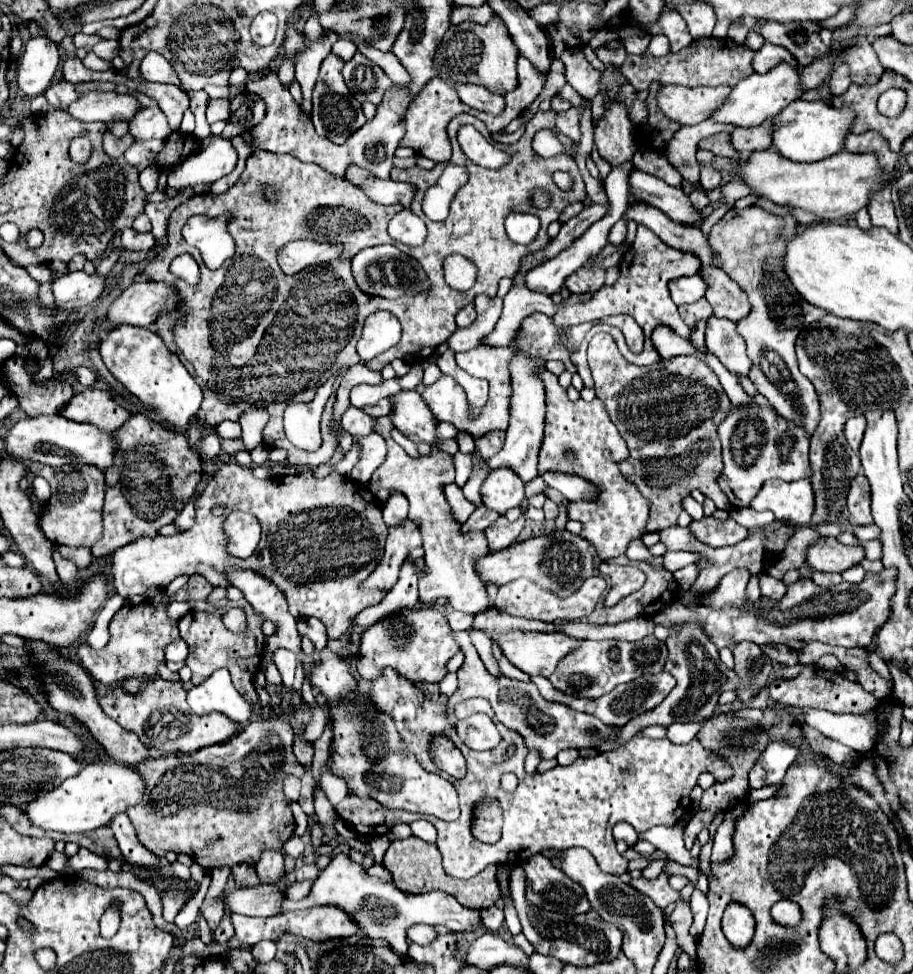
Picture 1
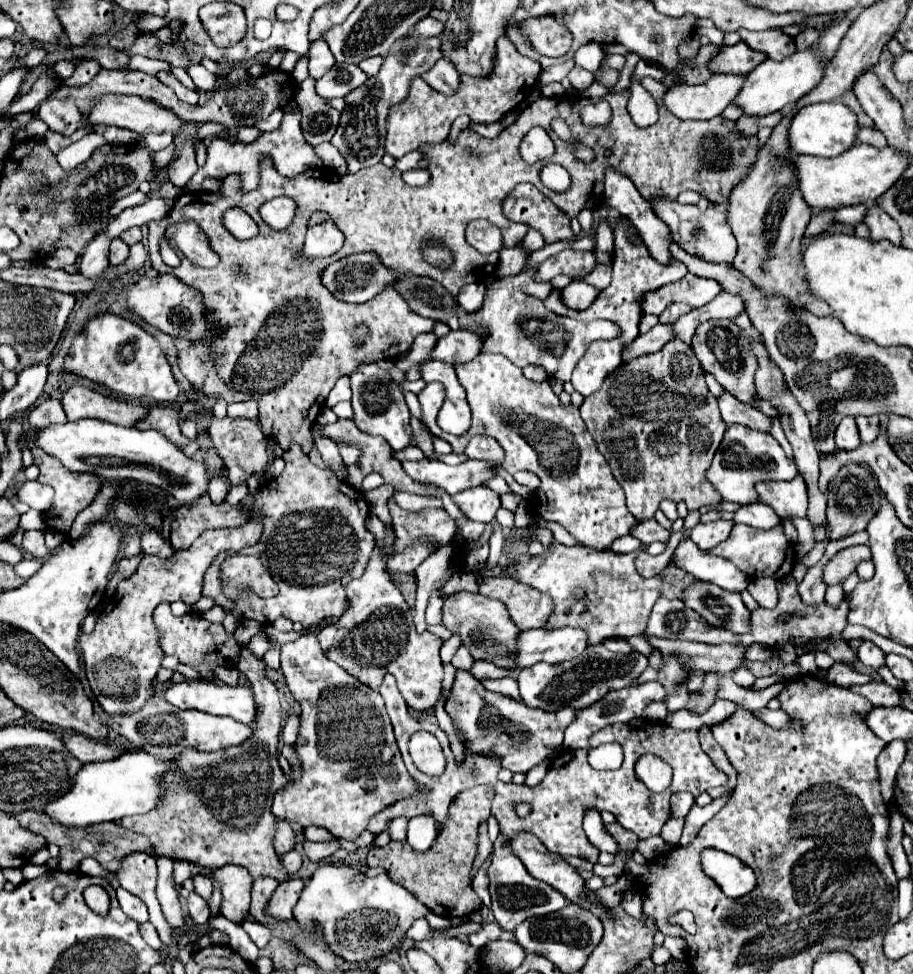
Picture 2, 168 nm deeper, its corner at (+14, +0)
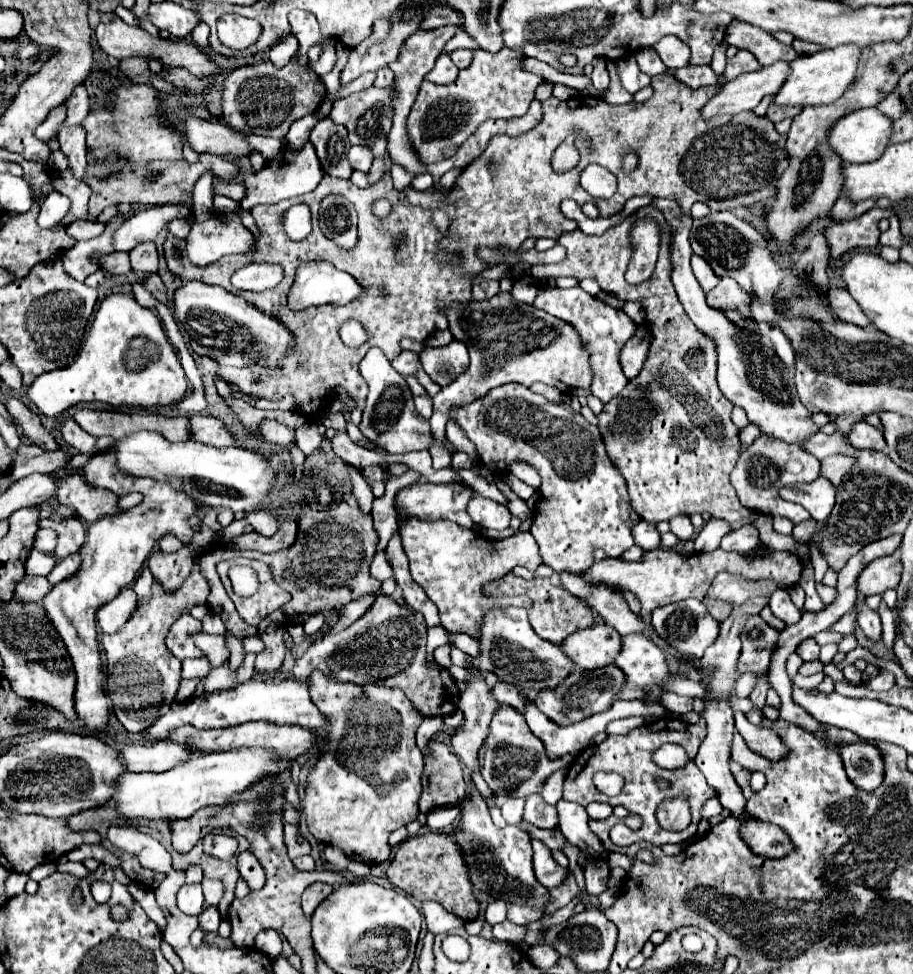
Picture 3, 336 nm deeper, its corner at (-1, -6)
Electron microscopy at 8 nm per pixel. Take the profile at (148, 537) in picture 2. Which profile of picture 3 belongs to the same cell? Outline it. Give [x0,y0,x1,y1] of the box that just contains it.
[148,545,196,593]

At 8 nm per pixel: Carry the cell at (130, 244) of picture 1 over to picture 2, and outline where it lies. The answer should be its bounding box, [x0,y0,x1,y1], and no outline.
[109,237,129,265]

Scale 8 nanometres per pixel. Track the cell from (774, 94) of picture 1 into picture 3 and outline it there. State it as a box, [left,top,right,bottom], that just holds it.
[774,45,862,105]

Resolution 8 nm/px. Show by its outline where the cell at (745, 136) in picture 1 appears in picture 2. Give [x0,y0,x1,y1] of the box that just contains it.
[735,111,783,137]

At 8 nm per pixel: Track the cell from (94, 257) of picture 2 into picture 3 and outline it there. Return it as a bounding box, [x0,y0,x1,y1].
[114,205,194,251]

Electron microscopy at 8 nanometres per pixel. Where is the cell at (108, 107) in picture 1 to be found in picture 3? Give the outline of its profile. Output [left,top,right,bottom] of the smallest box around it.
[184,111,254,157]

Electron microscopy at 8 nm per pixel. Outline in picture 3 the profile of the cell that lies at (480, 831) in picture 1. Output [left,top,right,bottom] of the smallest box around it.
[386,831,480,921]

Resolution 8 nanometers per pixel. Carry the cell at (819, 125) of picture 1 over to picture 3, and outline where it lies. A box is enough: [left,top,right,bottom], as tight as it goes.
[830,109,892,163]

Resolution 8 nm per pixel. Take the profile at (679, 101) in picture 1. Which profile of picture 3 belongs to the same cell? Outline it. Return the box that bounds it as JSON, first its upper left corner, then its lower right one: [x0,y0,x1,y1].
[702,61,790,119]

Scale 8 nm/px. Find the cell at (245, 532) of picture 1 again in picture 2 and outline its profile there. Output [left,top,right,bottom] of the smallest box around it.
[79,519,261,713]

